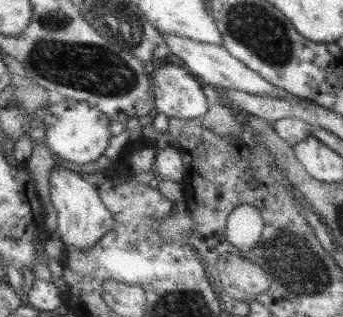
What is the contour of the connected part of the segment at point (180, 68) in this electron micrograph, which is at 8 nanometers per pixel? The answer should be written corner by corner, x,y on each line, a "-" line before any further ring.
169,60
150,74
155,112
190,120
206,115
209,105
200,83
183,64

